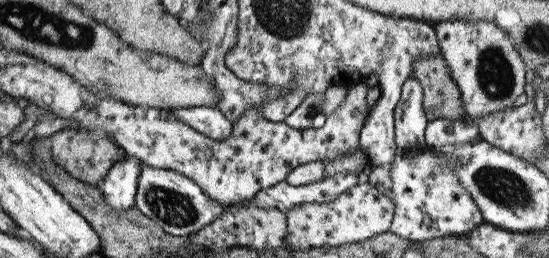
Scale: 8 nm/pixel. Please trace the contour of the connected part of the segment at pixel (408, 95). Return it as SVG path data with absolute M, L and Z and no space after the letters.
M411 75L406 79L398 105L395 107L395 144L397 150L390 167L395 214L389 232L413 242L465 235L484 223L479 207L460 185L449 167L449 161L435 153L425 140L428 118L423 110L423 88Z

